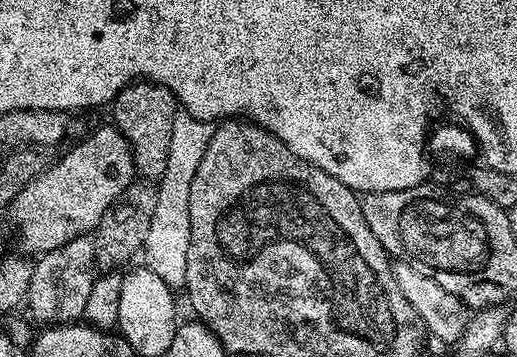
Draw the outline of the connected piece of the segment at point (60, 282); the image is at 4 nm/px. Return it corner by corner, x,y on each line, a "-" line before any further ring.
79,235
57,249
43,252
34,260
31,268
25,304
26,310
31,310
30,318
36,324
39,322
39,325
58,325
82,320
96,274
94,238

